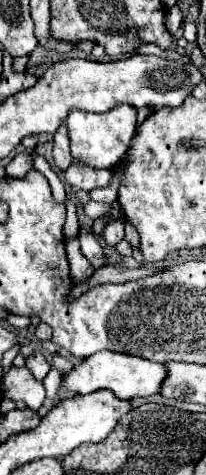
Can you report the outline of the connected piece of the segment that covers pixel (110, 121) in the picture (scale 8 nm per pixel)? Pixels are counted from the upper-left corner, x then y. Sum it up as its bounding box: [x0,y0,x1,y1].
[66,105,136,169]

